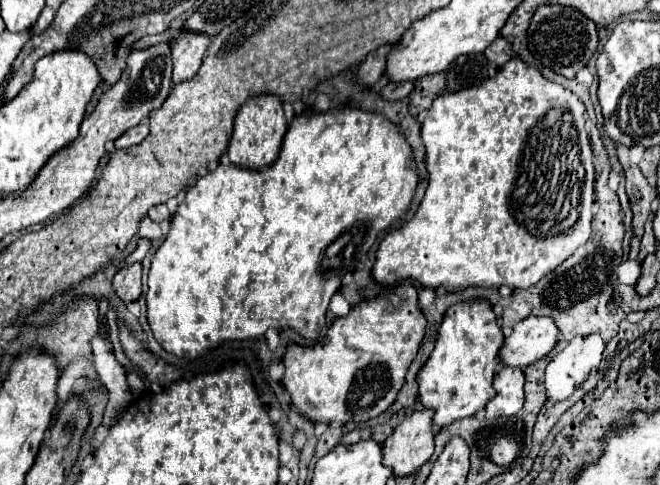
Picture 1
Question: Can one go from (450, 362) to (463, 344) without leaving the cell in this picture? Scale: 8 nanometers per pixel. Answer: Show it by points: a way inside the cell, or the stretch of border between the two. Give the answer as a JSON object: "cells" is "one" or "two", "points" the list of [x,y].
{"cells":"one","points":[[456,353]]}

